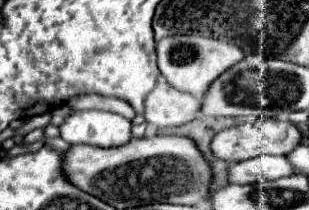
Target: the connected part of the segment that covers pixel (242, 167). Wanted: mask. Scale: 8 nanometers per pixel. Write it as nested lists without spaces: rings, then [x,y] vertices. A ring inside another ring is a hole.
[[[260,156],[228,166],[230,184],[248,184],[248,182],[268,182],[282,176],[290,176],[292,166],[286,156]]]

